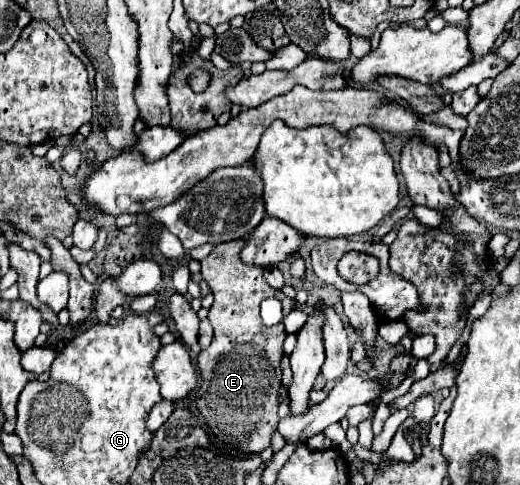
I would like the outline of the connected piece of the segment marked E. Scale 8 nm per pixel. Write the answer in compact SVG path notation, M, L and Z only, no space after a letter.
M247 236L241 240L231 240L225 244L213 246L211 254L201 260L201 274L207 280L215 302L209 310L209 322L215 330L213 342L209 348L205 348L197 356L197 368L201 372L201 384L195 394L195 404L203 418L209 424L209 430L223 442L239 448L247 454L259 454L263 448L271 444L271 434L277 428L277 398L279 398L279 386L281 386L281 358L283 358L283 340L285 340L285 326L279 322L277 326L265 326L259 316L259 304L261 300L275 296L283 302L283 314L289 314L293 310L291 298L287 298L281 290L273 290L265 278L263 270L257 266L247 266L241 260L241 250L247 244Z

